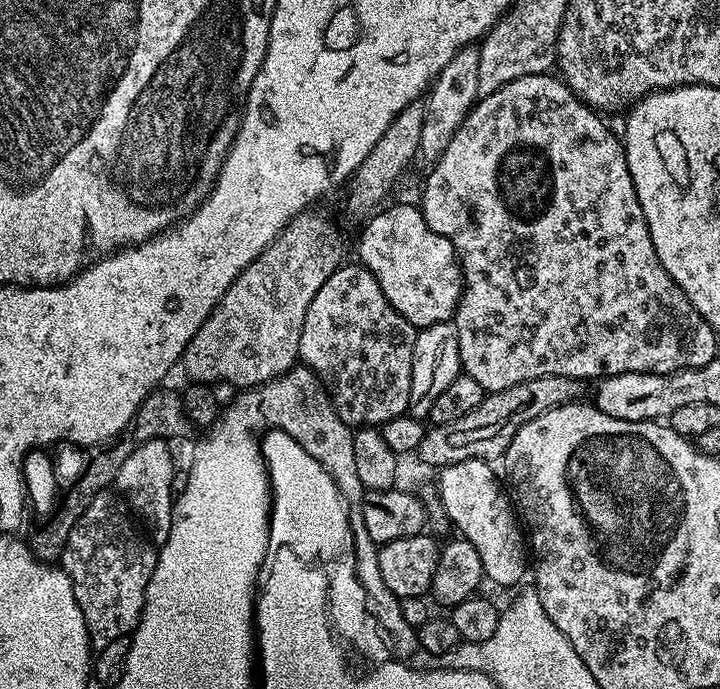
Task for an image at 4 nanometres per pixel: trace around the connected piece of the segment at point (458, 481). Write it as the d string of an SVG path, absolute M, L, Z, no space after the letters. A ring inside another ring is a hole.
M468 460L448 465L439 469L438 491L451 527L456 527L460 531L457 533L478 550L485 577L508 588L524 576L526 536L518 527L518 516L514 511L513 501L506 495L502 484L500 489L492 468L493 465L486 460Z

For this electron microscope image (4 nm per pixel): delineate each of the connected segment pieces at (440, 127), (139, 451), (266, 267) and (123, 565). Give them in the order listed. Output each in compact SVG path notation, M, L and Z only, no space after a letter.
M469 46L458 50L450 62L432 81L424 102L422 136L420 138L419 155L428 158L430 162L439 159L449 144L450 138L457 132L458 126L468 117L469 110L480 97L478 90L478 62L480 61L479 47Z
M145 440L135 445L116 475L115 489L122 492L121 497L129 509L144 520L150 528L149 539L158 546L167 542L173 522L174 493L173 474L176 465L170 456L169 443L165 440Z
M316 210L300 212L278 234L278 238L226 290L226 294L216 303L216 309L208 315L204 325L194 334L194 338L184 348L182 368L192 375L196 382L225 380L236 390L258 388L291 370L300 360L300 339L306 322L306 310L322 284L345 263L344 240L340 232Z
M108 490L99 492L94 502L90 502L90 506L82 510L78 522L74 522L74 530L70 530L64 553L59 559L64 573L74 586L74 598L78 598L78 606L86 618L88 637L92 639L92 647L96 650L105 648L107 644L114 642L114 638L131 637L140 625L146 586L150 586L158 553L144 536L140 537L139 530L132 525L133 517L126 511L125 505L115 496L116 501L112 494Z

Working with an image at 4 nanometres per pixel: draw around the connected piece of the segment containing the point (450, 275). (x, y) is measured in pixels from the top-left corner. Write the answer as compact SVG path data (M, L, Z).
M393 203L391 207L377 211L363 225L365 228L360 236L359 263L368 268L374 278L378 278L378 286L382 286L382 294L386 294L390 306L394 306L394 310L398 310L398 314L402 314L402 318L406 318L406 322L413 324L416 329L449 323L455 317L460 294L464 291L464 278L454 246L442 238L442 234L430 230L423 211L417 205Z

